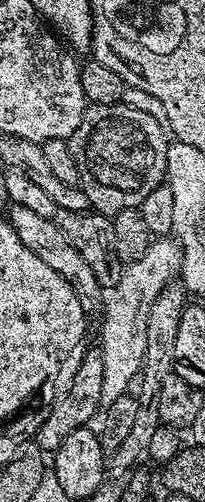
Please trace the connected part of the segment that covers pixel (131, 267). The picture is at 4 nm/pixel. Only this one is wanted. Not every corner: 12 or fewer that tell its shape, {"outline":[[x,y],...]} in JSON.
{"outline":[[172,236],[121,270],[103,305],[102,406],[130,392],[155,299],[181,273]]}

